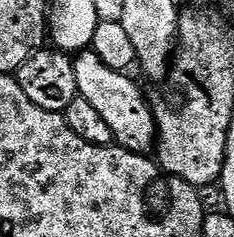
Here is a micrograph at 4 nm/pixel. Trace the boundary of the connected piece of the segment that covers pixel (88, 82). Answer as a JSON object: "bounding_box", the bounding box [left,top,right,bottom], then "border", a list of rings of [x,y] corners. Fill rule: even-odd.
{"bounding_box":[73,49,157,152],"border":[[[92,49],[80,52],[73,59],[73,68],[78,96],[86,99],[103,116],[103,121],[107,121],[116,146],[126,147],[129,151],[152,152],[157,142],[157,120],[153,117],[151,103],[145,100],[132,74],[103,65]]]}

